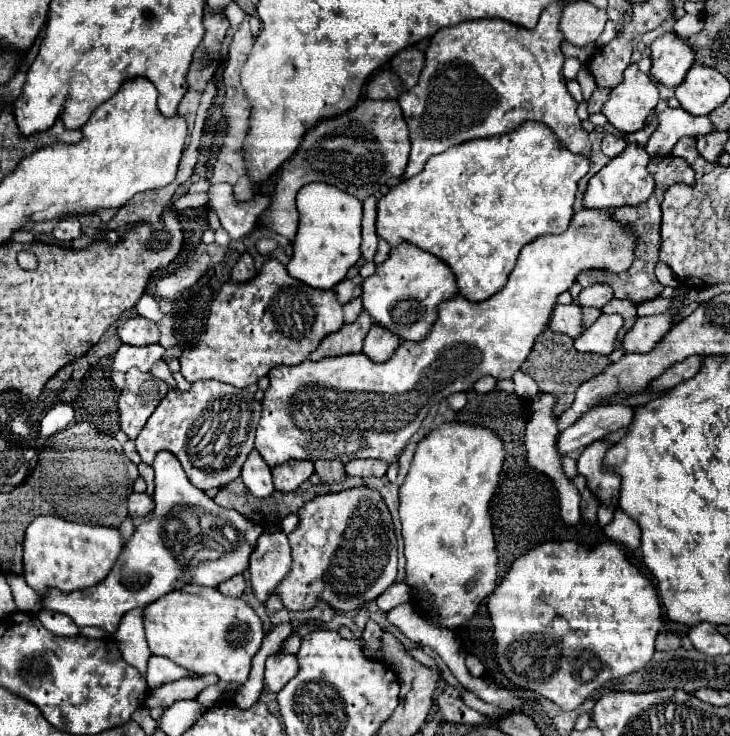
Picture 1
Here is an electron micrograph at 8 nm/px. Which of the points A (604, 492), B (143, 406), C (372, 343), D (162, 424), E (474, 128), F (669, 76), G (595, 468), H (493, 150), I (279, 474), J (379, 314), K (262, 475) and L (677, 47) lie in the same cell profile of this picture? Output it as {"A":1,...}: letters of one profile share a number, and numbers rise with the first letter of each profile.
{"A":1,"B":2,"C":3,"D":4,"E":5,"F":6,"G":1,"H":7,"I":8,"J":9,"K":10,"L":6}

